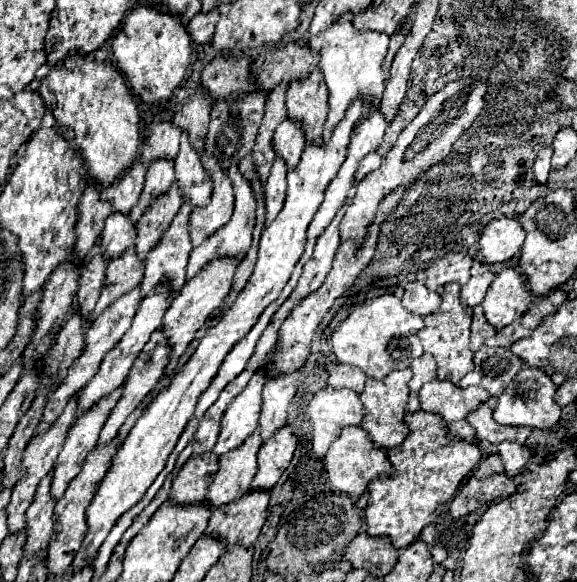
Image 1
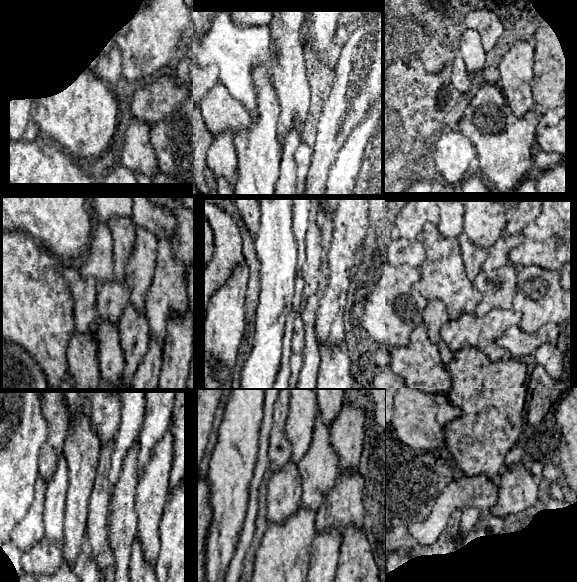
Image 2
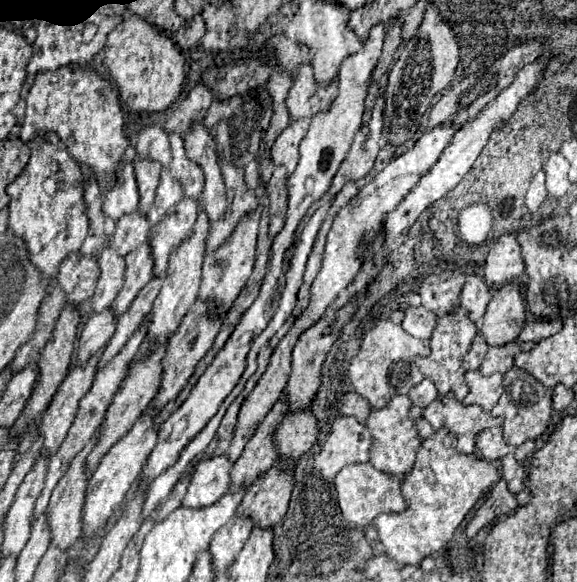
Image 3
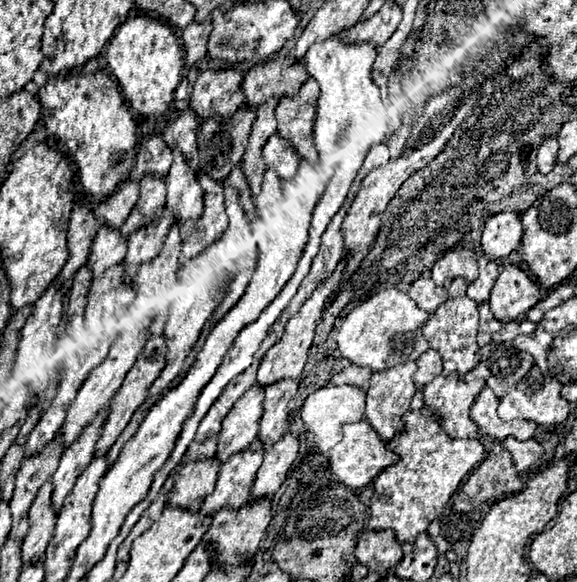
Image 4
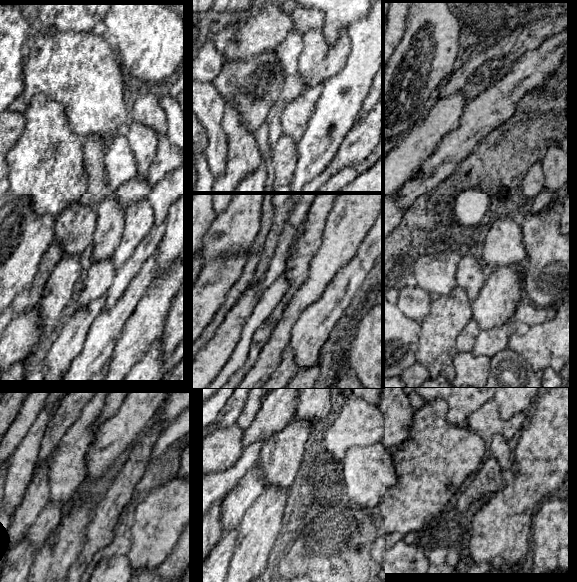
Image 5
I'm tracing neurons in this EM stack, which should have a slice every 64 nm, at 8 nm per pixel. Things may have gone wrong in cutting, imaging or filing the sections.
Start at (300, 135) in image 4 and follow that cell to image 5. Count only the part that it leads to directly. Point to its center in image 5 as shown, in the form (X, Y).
(320, 60)

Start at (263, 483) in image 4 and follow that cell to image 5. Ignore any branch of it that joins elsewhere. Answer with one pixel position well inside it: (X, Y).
(314, 402)

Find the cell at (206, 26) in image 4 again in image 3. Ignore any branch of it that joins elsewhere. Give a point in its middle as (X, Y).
(190, 35)

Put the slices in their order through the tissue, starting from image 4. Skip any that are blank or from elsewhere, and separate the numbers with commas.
4, 1, 2, 3, 5

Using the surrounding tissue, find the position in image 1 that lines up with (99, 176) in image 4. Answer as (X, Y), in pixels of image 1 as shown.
(105, 172)

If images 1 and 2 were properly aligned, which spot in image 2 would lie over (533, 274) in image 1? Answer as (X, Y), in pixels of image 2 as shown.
(493, 173)

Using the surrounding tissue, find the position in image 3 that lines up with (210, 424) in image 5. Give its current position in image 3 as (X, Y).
(203, 451)

